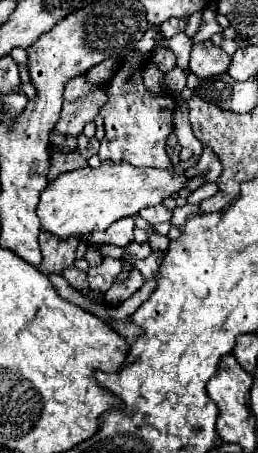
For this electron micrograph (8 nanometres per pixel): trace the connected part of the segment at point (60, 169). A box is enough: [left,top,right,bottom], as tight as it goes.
[49,152,87,182]

